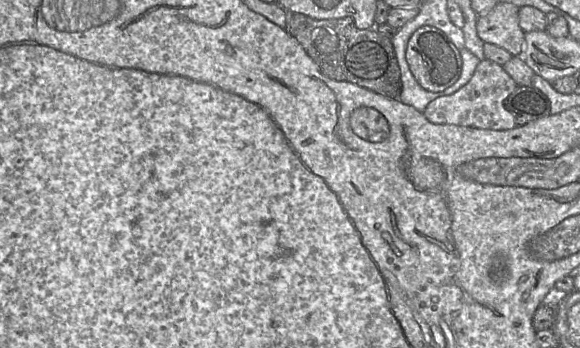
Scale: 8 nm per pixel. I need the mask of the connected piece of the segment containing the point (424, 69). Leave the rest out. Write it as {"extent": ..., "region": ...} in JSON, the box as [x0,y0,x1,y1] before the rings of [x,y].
{"extent":[406,26,461,92],"region":[[[422,26],[413,32],[406,46],[406,61],[418,84],[431,92],[447,89],[461,74],[459,50],[442,31],[433,26]]]}

